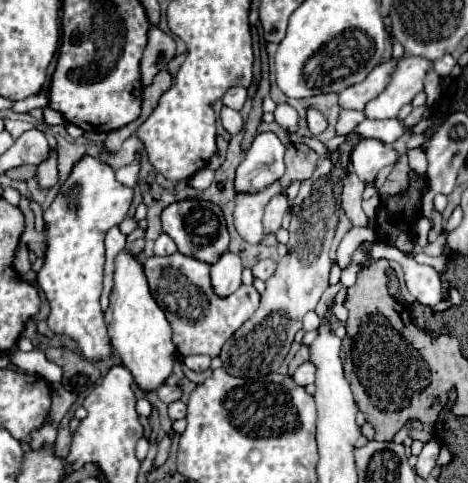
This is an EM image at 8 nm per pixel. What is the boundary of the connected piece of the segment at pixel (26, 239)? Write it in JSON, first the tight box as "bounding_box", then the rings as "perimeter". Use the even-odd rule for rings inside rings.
{"bounding_box":[19,197,45,257],"perimeter":[[[23,197],[19,203],[19,209],[25,215],[25,233],[21,235],[21,243],[33,251],[37,257],[45,255],[45,231],[37,231],[33,225],[33,211],[29,207],[29,199]]]}

